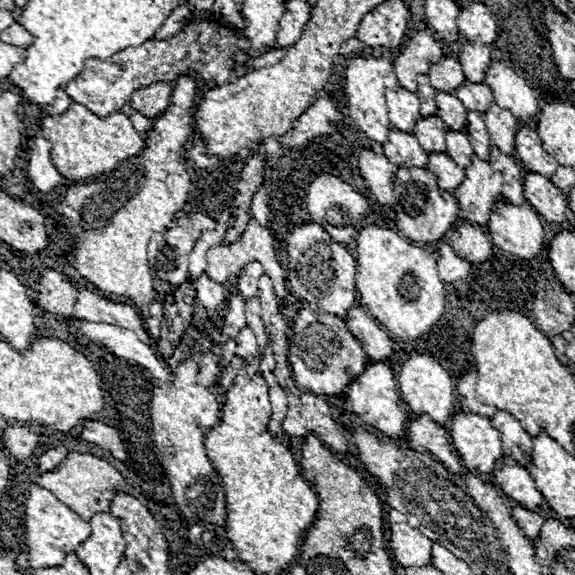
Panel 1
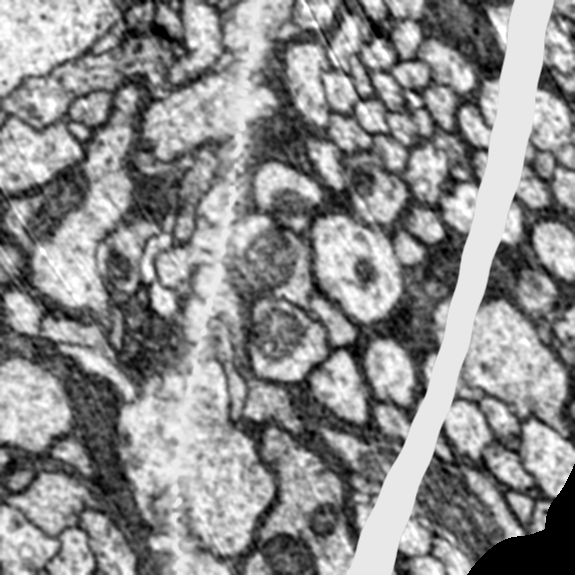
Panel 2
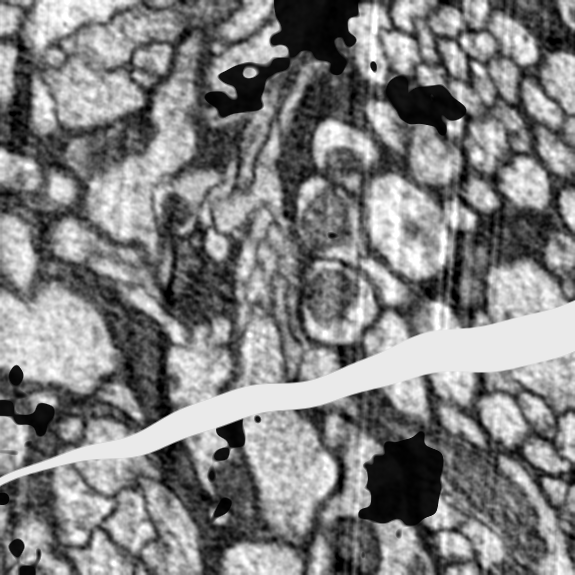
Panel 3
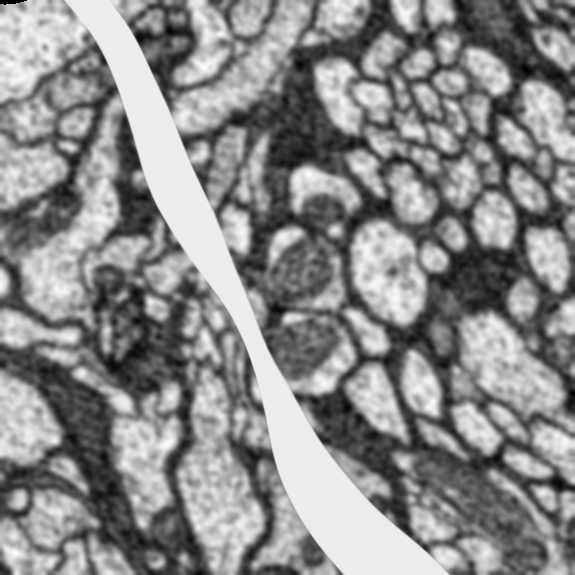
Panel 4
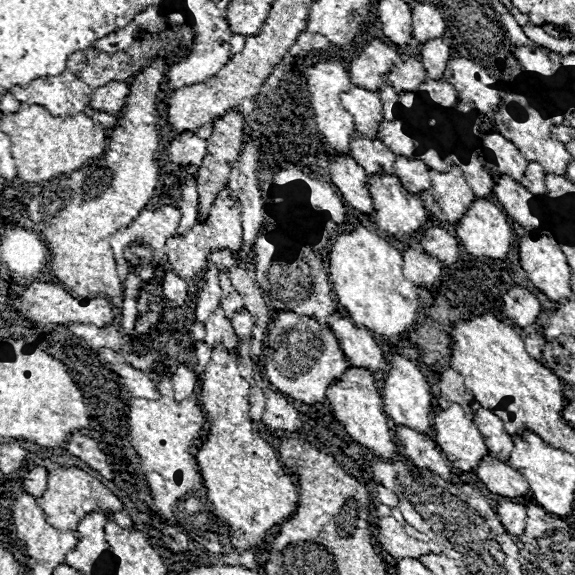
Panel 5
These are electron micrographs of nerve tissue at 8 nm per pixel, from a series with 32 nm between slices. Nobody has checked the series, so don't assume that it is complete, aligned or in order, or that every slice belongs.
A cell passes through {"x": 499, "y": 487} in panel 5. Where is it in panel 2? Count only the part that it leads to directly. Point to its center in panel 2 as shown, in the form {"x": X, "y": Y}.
{"x": 504, "y": 463}

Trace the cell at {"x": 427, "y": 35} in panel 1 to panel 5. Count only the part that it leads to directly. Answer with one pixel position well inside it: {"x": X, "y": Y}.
{"x": 366, "y": 71}

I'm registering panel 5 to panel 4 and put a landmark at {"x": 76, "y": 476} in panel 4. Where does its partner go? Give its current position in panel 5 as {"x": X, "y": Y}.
{"x": 94, "y": 456}

